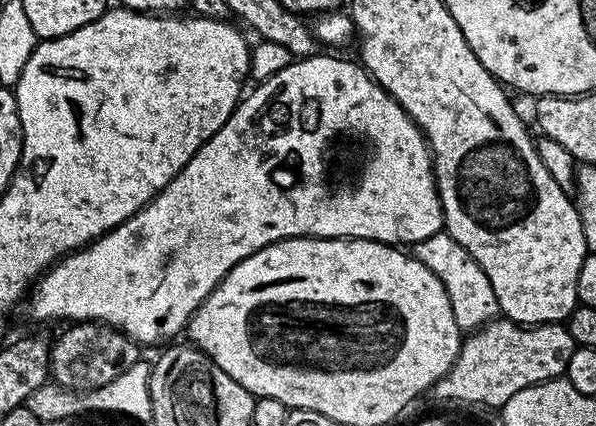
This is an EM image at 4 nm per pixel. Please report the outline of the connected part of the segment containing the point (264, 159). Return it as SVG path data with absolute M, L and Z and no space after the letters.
M315 55L291 60L284 71L276 71L272 79L257 82L254 90L247 92L239 100L234 114L226 120L224 127L216 131L192 155L192 159L176 176L164 186L161 193L147 203L138 213L131 215L123 225L117 225L112 231L103 233L96 241L90 242L84 249L67 253L57 263L50 266L37 278L29 294L30 313L38 321L62 321L77 323L79 321L97 321L104 325L113 325L127 333L139 346L154 345L165 337L174 337L185 330L190 318L204 303L204 299L215 287L248 255L260 251L266 245L283 241L289 237L348 237L363 241L385 241L387 243L413 243L428 239L428 235L443 232L442 204L438 198L438 187L434 177L434 162L421 129L378 84L370 78L361 64L341 61L338 57Z

